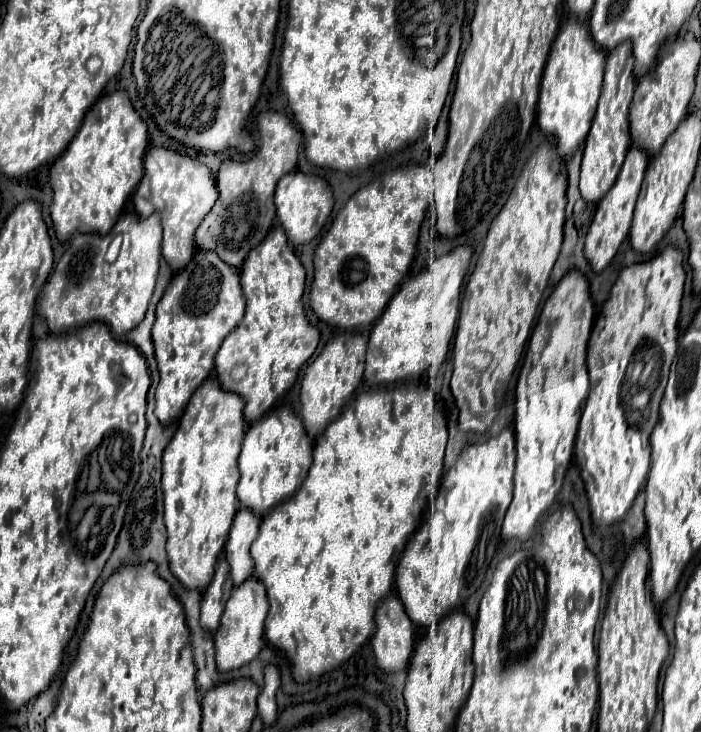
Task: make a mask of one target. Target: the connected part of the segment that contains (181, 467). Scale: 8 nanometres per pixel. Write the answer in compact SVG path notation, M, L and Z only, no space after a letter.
M207 377L201 387L193 393L183 417L179 419L179 429L173 435L171 443L165 447L163 453L163 493L165 493L165 525L167 525L167 555L171 573L187 587L203 591L209 585L209 579L215 571L217 555L221 553L233 517L239 511L237 503L237 483L239 483L239 469L237 457L241 451L241 441L245 435L245 417L239 395L231 391L223 391L217 383L217 377Z

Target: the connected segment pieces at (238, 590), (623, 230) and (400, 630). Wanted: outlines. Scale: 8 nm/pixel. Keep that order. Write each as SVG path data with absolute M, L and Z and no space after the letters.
M249 577L241 585L237 585L225 605L225 611L221 615L221 625L213 635L215 641L215 659L217 659L217 669L219 671L231 671L239 669L247 663L251 663L257 653L261 651L265 639L263 639L263 621L269 611L265 587L259 579Z
M631 145L629 151L627 151L627 157L625 157L625 163L623 163L623 167L617 175L615 185L609 189L609 193L597 205L593 223L591 223L587 237L585 237L585 257L589 259L589 265L593 267L595 273L601 273L607 267L607 263L613 259L619 245L623 243L623 239L629 233L635 201L637 201L637 195L639 195L639 189L641 189L641 181L643 181L647 163L649 163L649 155L645 151L641 151L641 147Z
M387 595L377 605L371 647L377 665L387 673L395 673L409 663L413 653L413 623L395 595Z

